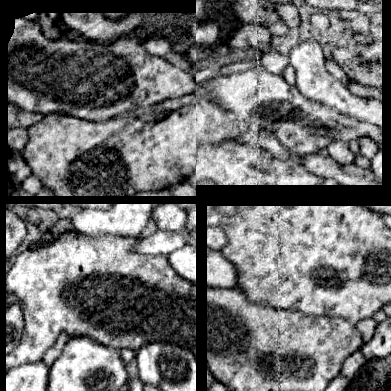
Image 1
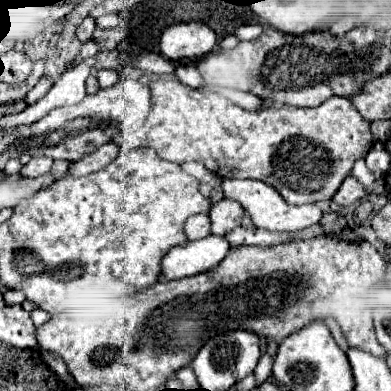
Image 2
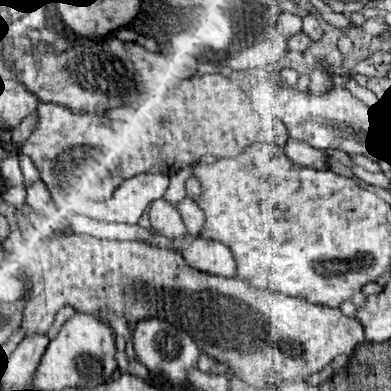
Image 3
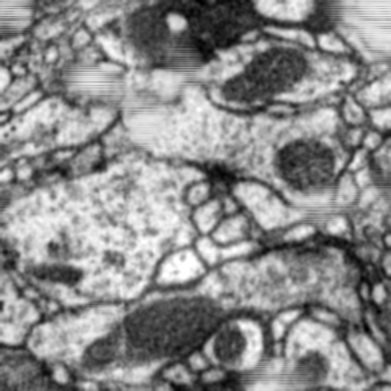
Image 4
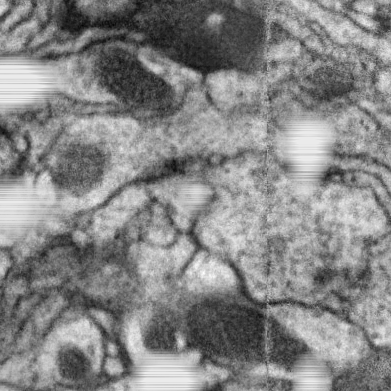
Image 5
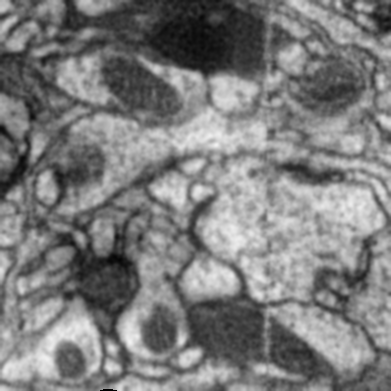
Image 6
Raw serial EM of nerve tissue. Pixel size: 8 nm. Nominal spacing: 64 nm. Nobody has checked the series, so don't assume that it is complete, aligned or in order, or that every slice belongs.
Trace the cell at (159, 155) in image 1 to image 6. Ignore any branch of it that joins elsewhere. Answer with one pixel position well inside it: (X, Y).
(104, 153)

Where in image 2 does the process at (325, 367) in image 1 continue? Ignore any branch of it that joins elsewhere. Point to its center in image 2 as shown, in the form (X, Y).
(134, 342)

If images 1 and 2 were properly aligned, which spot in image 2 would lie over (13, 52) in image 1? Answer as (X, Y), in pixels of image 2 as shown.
(385, 40)

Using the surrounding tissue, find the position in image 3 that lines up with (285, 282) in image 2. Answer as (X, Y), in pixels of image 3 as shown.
(110, 277)

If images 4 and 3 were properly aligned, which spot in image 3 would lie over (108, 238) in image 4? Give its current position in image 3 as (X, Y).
(287, 233)

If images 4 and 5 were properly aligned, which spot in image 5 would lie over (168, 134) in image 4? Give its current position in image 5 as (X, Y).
(222, 134)

